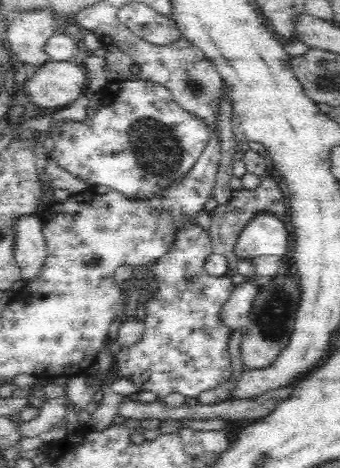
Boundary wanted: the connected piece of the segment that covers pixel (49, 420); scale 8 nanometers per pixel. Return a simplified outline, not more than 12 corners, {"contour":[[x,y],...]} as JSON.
{"contour":[[49,399],[18,423],[22,437],[44,436],[66,416],[66,399]]}

